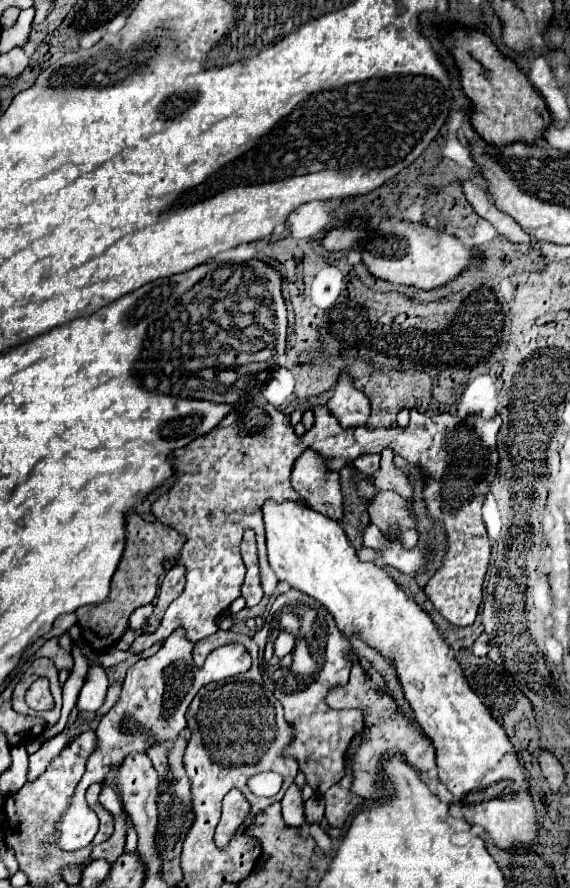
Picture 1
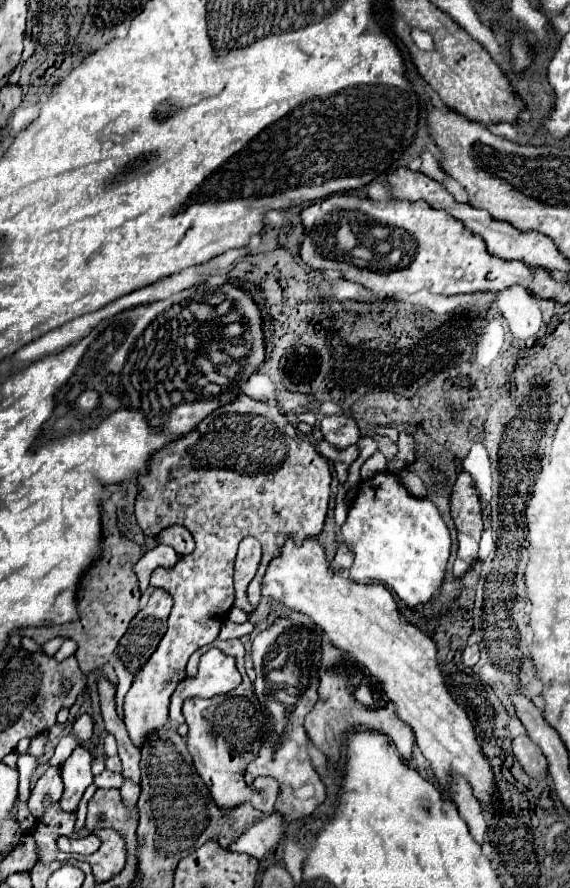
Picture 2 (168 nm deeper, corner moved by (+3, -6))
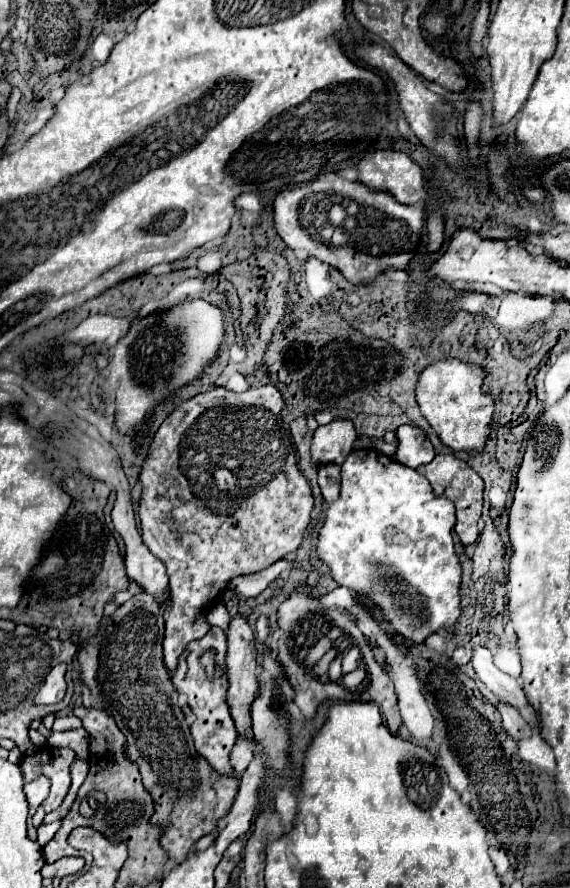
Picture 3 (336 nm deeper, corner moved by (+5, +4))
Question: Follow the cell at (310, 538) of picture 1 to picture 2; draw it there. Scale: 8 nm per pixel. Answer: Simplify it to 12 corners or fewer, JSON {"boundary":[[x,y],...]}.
{"boundary":[[287,540],[261,596],[307,614],[395,702],[447,796],[497,790],[429,634]]}

